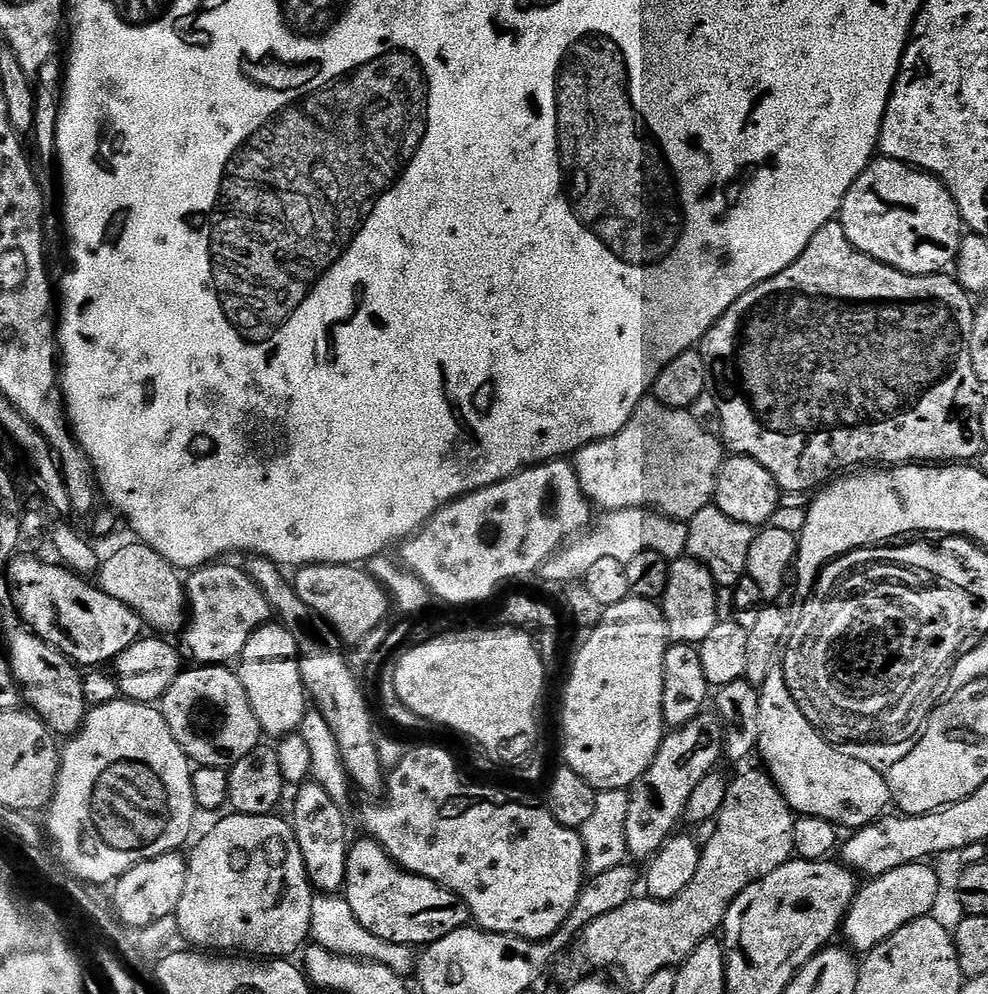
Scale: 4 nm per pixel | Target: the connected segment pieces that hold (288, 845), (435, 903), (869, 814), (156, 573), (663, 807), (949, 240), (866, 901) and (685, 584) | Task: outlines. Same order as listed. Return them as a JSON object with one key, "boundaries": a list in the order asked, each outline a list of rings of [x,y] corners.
{"boundaries":[[[[276,814],[231,815],[218,821],[212,833],[196,848],[201,864],[194,868],[194,887],[174,913],[179,931],[196,943],[193,945],[220,954],[247,954],[252,958],[295,957],[295,952],[299,953],[309,943],[316,901],[314,885],[296,841],[296,832],[287,819],[279,820]]],[[[363,838],[351,845],[348,849],[348,882],[346,885],[346,899],[350,910],[354,910],[354,918],[370,930],[378,938],[386,938],[386,942],[406,944],[409,946],[427,946],[438,942],[448,934],[460,928],[469,927],[472,920],[472,911],[468,904],[458,894],[444,888],[425,876],[416,876],[406,871],[401,864],[392,857],[377,840]]],[[[772,674],[762,685],[762,723],[758,756],[764,759],[763,767],[780,788],[780,793],[788,800],[793,812],[801,817],[816,816],[837,826],[845,824],[848,830],[859,830],[881,819],[885,811],[883,808],[888,804],[888,786],[884,783],[885,773],[864,760],[850,758],[847,751],[841,750],[816,725],[811,724],[806,714],[802,714],[783,675]]],[[[143,542],[128,544],[121,552],[116,552],[104,564],[100,572],[98,587],[103,592],[118,598],[126,606],[130,606],[139,614],[149,629],[157,628],[157,633],[183,633],[190,615],[188,593],[181,573],[162,554]]],[[[701,714],[689,724],[677,727],[673,736],[667,735],[655,763],[648,768],[643,781],[635,785],[626,825],[628,850],[633,857],[647,861],[659,852],[665,840],[677,831],[676,823],[685,819],[695,787],[714,772],[720,759],[725,759],[725,725],[719,715],[708,715]]],[[[887,158],[873,159],[866,171],[857,178],[846,194],[844,205],[840,207],[838,222],[846,230],[855,248],[911,276],[934,276],[951,269],[960,255],[960,243],[966,235],[960,207],[956,205],[952,192],[938,177],[921,172],[911,164]]],[[[927,863],[907,864],[898,870],[875,877],[857,893],[842,925],[842,936],[857,953],[867,954],[884,940],[890,939],[902,926],[925,919],[940,896],[940,876]]],[[[676,558],[671,561],[672,574],[668,589],[664,591],[662,597],[662,611],[664,620],[668,624],[669,637],[677,644],[703,644],[706,638],[710,638],[710,633],[716,624],[721,623],[720,616],[720,596],[716,593],[718,583],[708,564],[695,558]]]]}

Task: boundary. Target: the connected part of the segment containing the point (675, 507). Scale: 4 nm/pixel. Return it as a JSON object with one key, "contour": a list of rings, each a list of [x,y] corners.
{"contour":[[[646,398],[636,407],[632,421],[621,432],[605,440],[597,440],[595,444],[587,444],[575,453],[574,467],[584,491],[608,512],[647,508],[673,520],[692,522],[700,510],[713,503],[717,481],[726,461],[725,445],[717,437],[716,441],[704,428],[707,427],[695,420],[691,411],[668,408],[655,398]]]}

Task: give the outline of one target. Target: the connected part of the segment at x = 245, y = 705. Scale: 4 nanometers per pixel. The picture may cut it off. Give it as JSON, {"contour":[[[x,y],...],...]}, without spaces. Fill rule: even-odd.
{"contour":[[[209,664],[192,668],[190,672],[183,671],[174,685],[174,696],[192,708],[193,718],[208,731],[208,736],[197,742],[196,749],[191,749],[191,759],[209,768],[231,769],[233,764],[242,762],[242,758],[261,747],[262,729],[256,711],[243,682],[231,667]]]}

